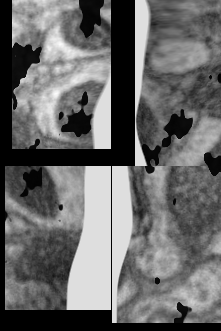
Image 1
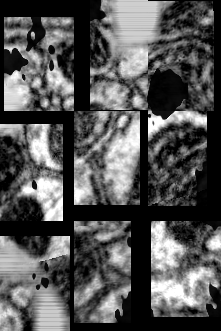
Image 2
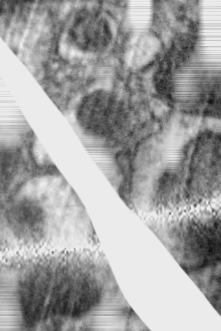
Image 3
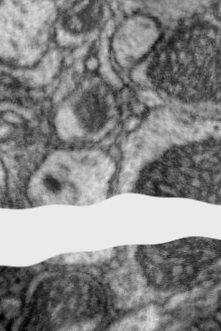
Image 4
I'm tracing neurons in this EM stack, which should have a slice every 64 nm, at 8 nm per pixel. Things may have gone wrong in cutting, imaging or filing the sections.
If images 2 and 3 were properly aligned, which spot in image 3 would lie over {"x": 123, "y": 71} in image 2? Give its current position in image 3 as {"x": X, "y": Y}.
{"x": 130, "y": 59}

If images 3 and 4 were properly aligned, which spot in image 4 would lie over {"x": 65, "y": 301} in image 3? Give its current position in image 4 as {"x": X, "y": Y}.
{"x": 76, "y": 307}

